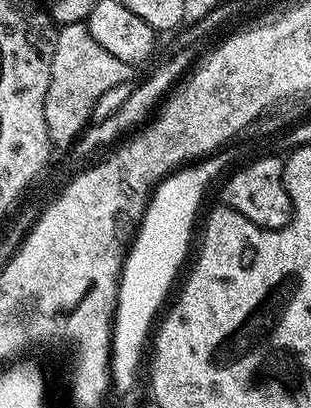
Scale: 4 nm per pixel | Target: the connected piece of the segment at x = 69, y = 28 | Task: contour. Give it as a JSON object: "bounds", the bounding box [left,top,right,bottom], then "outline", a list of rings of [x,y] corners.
{"bounds":[47,22,133,143],"outline":[[[86,22],[65,23],[58,28],[55,37],[55,56],[51,66],[51,84],[47,94],[47,116],[51,132],[59,143],[70,140],[75,143],[88,126],[87,118],[91,110],[110,93],[119,87],[133,71],[132,64],[117,61],[109,49],[101,49],[97,41],[87,31]]]}

